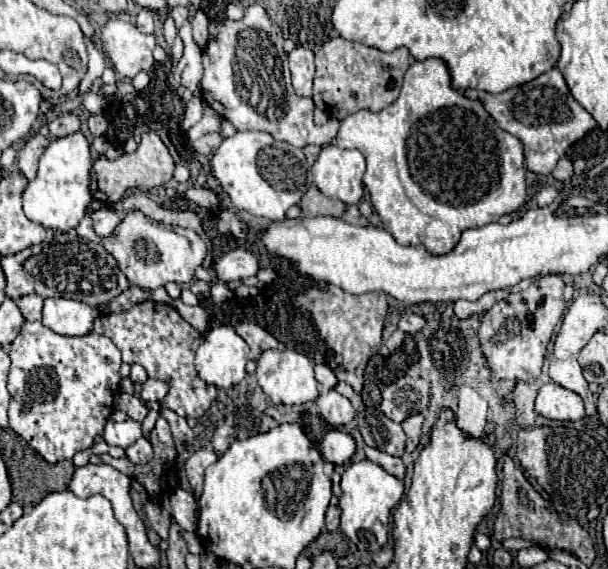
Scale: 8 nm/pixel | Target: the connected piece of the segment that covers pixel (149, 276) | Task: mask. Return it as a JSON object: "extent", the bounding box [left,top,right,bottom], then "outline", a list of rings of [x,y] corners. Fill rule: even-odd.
{"extent":[77,211,207,289],"outline":[[[129,211],[121,223],[117,225],[115,239],[101,239],[91,225],[89,215],[85,215],[77,227],[77,233],[83,239],[101,243],[119,263],[121,271],[127,275],[127,279],[133,285],[145,287],[145,289],[157,289],[163,287],[167,281],[175,281],[179,285],[187,285],[195,279],[195,269],[203,263],[207,255],[207,247],[203,239],[191,231],[181,227],[171,227],[159,221],[149,219],[141,211]]]}

